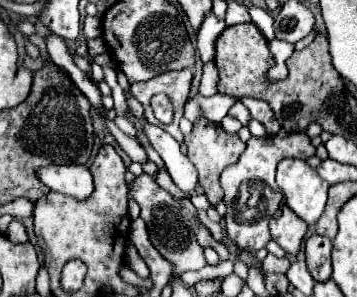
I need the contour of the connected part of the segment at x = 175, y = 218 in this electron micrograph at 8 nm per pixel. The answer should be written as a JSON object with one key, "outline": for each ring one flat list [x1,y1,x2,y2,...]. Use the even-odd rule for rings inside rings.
{"outline":[[142,174,134,180,134,184,130,184,130,196,140,204,140,218,146,220,150,240,156,250,174,266,174,276,180,276,186,270,200,270,206,266,204,250,196,242,196,228,188,218,186,210,182,210,182,206,172,198,170,192,160,188,152,176]]}

